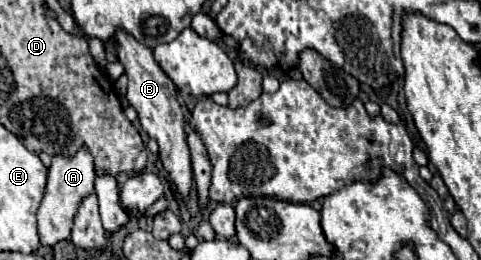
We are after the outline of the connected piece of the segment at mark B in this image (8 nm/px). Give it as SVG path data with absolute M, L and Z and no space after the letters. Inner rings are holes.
M116 30L114 36L116 50L118 50L118 60L126 70L128 76L128 94L126 100L136 108L140 126L144 132L154 138L160 146L160 160L170 174L172 182L176 184L178 192L188 198L190 186L192 186L192 164L190 164L190 150L186 144L186 134L184 134L184 116L180 110L180 104L176 100L176 86L174 82L164 74L164 70L158 66L154 60L154 52L140 44L132 34L124 30Z

